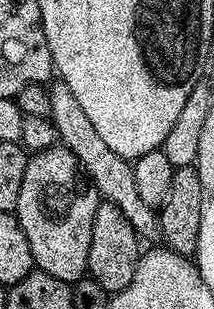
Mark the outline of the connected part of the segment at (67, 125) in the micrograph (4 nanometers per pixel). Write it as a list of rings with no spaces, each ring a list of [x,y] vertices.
[[[61,81],[53,83],[50,84],[50,87],[52,87],[49,118],[55,124],[56,136],[64,146],[74,151],[75,156],[79,159],[80,166],[106,202],[117,204],[122,212],[129,217],[130,223],[133,224],[136,230],[145,231],[145,228],[149,226],[152,228],[156,224],[157,217],[154,210],[149,206],[145,206],[144,202],[141,201],[141,197],[137,194],[136,182],[133,180],[132,164],[113,153],[101,140],[97,131],[93,129],[93,125],[90,124],[89,117],[85,117],[81,105],[77,105],[77,97],[73,97],[73,93],[69,93],[69,85],[65,85]]]

